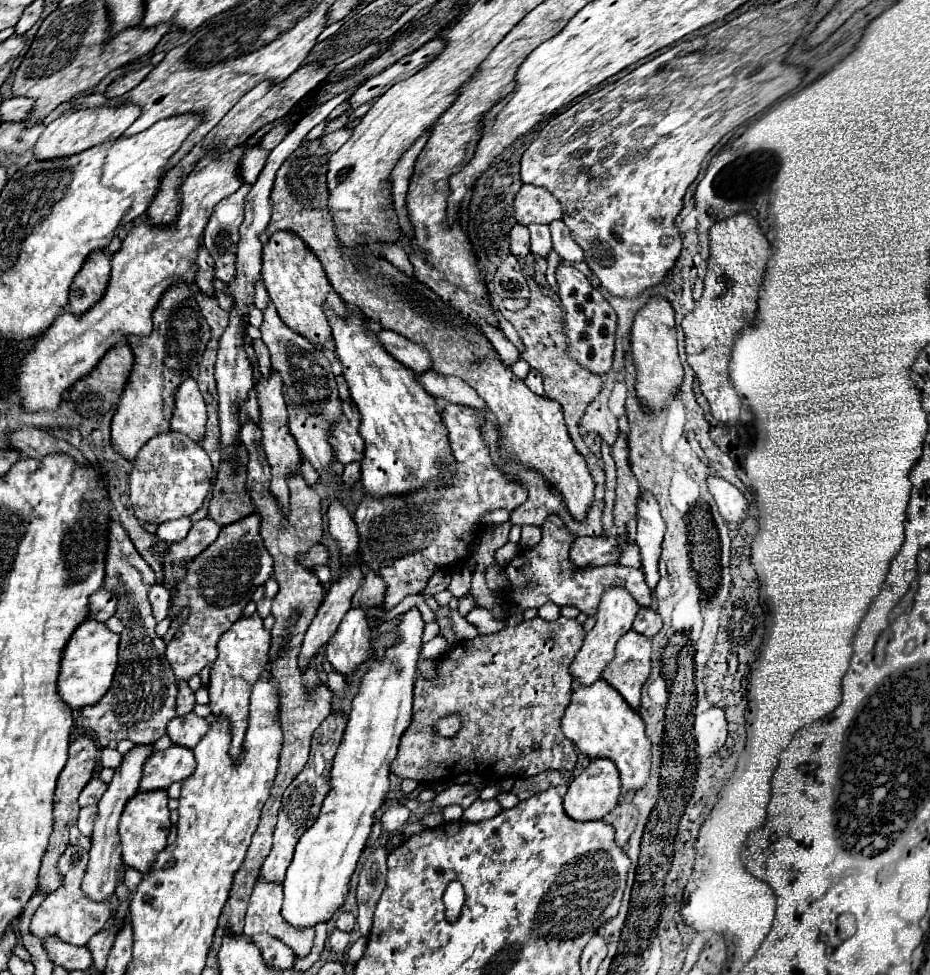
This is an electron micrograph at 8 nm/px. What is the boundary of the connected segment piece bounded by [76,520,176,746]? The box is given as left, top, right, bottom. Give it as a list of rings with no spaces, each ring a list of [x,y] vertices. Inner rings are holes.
[[[114,520],[108,522],[108,548],[106,548],[104,564],[106,564],[104,588],[118,596],[118,606],[116,606],[114,616],[124,624],[124,632],[120,634],[118,668],[116,668],[114,682],[112,682],[110,690],[94,706],[84,706],[80,718],[76,720],[76,724],[80,728],[84,728],[86,732],[90,732],[92,736],[96,736],[100,746],[108,746],[108,744],[114,744],[114,742],[120,742],[120,740],[132,740],[134,744],[148,744],[148,742],[154,742],[160,736],[164,736],[166,734],[166,724],[176,716],[176,712],[174,712],[174,706],[176,706],[176,678],[174,678],[174,672],[168,666],[168,660],[166,660],[166,654],[164,654],[166,642],[154,630],[156,620],[152,616],[150,602],[148,602],[148,590],[156,582],[156,578],[154,578],[154,570],[144,562],[144,558],[134,548],[134,544],[132,544],[128,532],[124,530],[124,526],[120,522],[114,522]]]

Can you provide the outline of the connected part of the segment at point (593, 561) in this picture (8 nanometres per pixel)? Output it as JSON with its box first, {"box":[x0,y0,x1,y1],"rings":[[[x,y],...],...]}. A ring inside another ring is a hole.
{"box":[570,536,616,568],"rings":[[[584,536],[576,538],[570,548],[570,562],[576,568],[588,568],[588,566],[606,566],[612,564],[612,558],[616,558],[616,536]]]}

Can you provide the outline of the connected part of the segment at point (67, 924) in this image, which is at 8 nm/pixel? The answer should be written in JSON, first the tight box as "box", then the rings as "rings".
{"box":[30,846,110,946],"rings":[[[68,846],[66,848],[66,852],[60,856],[60,862],[58,862],[60,870],[64,872],[64,882],[58,890],[48,894],[48,898],[34,912],[32,924],[30,924],[32,934],[36,934],[38,938],[46,938],[46,936],[54,934],[54,936],[58,936],[60,940],[64,940],[68,944],[84,946],[84,944],[88,944],[88,940],[96,932],[100,932],[106,926],[106,922],[110,918],[110,916],[106,916],[108,908],[84,898],[84,894],[80,892],[80,880],[82,880],[82,874],[86,870],[86,864],[88,864],[88,852],[86,850],[82,850],[78,846]]]}

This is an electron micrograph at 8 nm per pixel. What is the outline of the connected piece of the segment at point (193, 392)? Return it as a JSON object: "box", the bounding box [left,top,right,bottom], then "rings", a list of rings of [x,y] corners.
{"box":[170,378,206,440],"rings":[[[186,378],[174,392],[174,414],[170,426],[174,432],[184,432],[192,440],[200,440],[206,424],[206,404],[198,382]]]}

